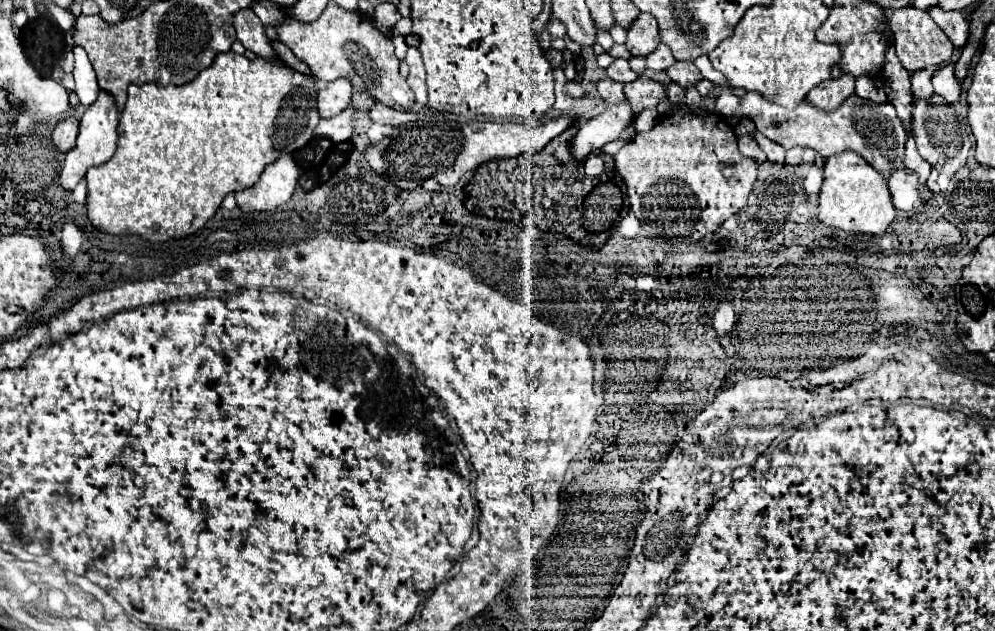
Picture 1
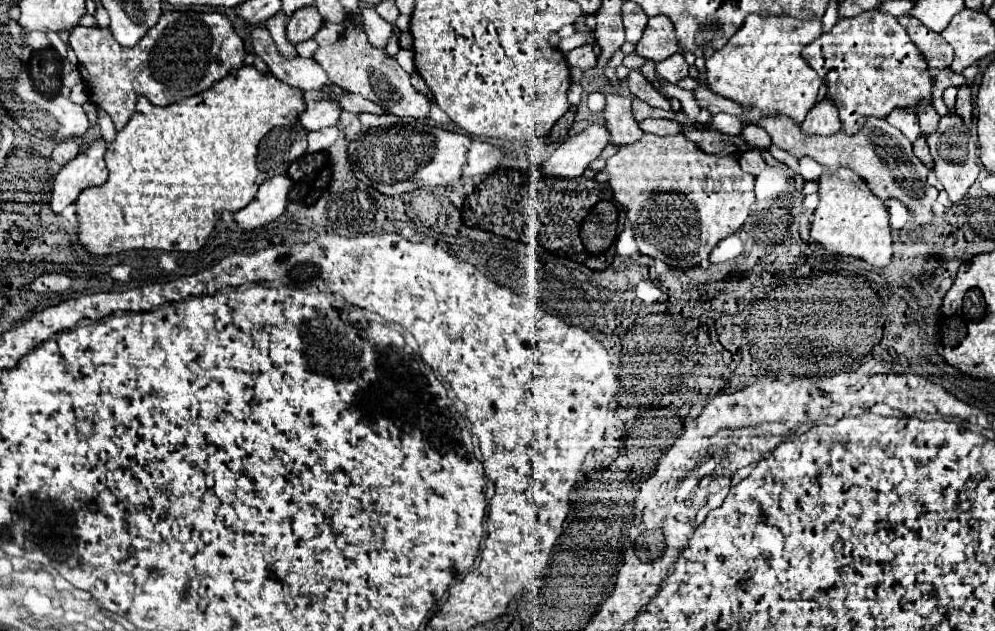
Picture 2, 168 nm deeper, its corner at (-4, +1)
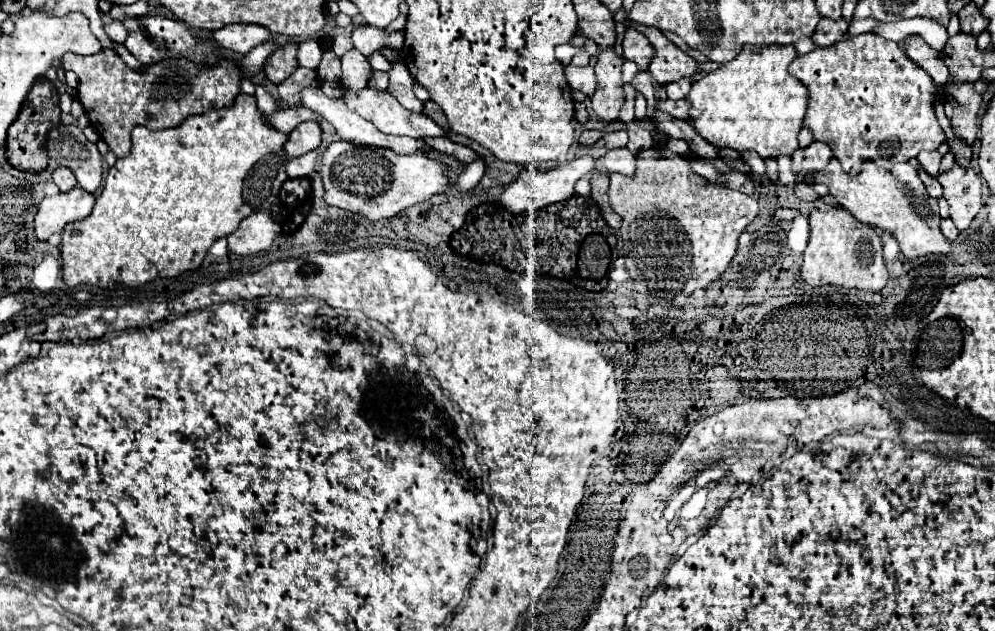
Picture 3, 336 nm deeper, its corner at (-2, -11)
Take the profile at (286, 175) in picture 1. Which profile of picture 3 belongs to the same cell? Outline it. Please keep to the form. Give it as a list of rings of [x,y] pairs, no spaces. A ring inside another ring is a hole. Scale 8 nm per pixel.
[[[257,211],[241,221],[227,237],[229,251],[235,255],[255,255],[267,251],[275,239],[275,221],[269,213]]]

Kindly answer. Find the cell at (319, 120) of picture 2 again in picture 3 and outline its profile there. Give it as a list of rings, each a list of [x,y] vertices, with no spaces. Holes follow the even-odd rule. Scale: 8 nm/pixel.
[[[305,121],[297,125],[285,143],[285,155],[287,159],[295,159],[299,155],[305,155],[307,151],[317,149],[321,143],[321,127],[315,121]]]

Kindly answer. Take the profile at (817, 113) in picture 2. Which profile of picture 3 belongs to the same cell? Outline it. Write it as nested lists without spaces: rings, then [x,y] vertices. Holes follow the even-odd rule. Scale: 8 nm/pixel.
[[[811,143],[807,149],[797,149],[793,153],[793,171],[799,175],[797,183],[809,183],[813,185],[811,175],[817,171],[823,171],[827,163],[831,161],[831,147],[827,143]]]

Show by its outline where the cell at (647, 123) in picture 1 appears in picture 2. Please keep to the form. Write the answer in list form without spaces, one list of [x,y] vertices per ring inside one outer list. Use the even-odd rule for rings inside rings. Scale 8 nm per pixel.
[[[607,93],[605,95],[605,125],[611,131],[611,143],[615,145],[627,145],[635,143],[643,137],[643,129],[639,129],[637,121],[631,113],[631,99],[627,95],[619,93]]]

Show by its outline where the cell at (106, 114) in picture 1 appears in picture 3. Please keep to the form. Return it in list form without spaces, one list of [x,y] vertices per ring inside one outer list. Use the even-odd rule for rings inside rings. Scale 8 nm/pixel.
[[[75,187],[69,193],[45,197],[35,215],[35,239],[47,241],[49,235],[63,231],[67,223],[89,217],[95,205],[95,197]]]

